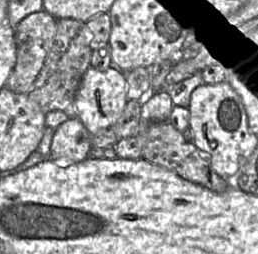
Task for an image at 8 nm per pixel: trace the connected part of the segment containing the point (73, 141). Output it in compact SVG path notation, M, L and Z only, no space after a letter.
M68 118L54 132L51 159L60 163L77 163L89 157L91 135L79 118Z

